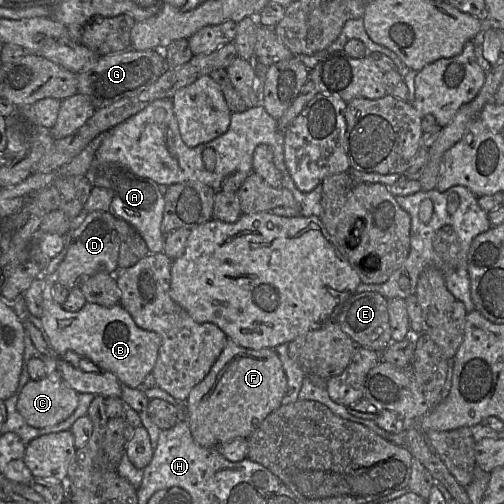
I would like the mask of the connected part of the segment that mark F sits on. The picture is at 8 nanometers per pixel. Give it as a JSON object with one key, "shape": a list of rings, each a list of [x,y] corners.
{"shape":[[[227,340],[207,376],[190,391],[185,401],[194,441],[202,447],[213,448],[236,438],[248,438],[270,413],[282,405],[286,392],[287,377],[282,361],[273,349],[247,349]]]}

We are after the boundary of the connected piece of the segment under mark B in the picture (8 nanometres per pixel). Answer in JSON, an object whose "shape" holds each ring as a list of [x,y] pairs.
{"shape":[[[57,273],[42,277],[45,280],[42,335],[50,346],[59,353],[72,352],[87,358],[99,368],[113,373],[122,384],[142,389],[145,377],[151,373],[158,358],[160,336],[139,328],[130,313],[120,304],[105,307],[87,302],[78,311],[66,311],[52,296],[53,285],[58,281]]]}

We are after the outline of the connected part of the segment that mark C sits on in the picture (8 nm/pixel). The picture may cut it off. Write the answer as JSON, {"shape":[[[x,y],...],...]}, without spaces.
{"shape":[[[45,377],[27,382],[19,395],[17,410],[28,425],[45,428],[69,418],[78,402],[79,393],[64,380],[52,381]]]}

